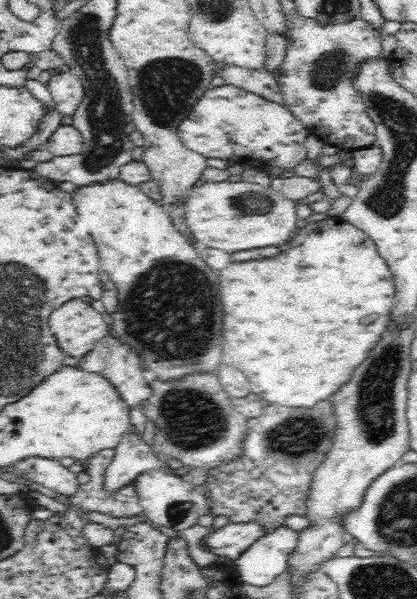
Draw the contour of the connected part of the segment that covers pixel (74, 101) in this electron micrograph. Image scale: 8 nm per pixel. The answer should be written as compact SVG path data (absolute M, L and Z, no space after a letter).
M70 71L51 77L47 84L48 91L54 100L55 109L62 117L73 117L74 111L85 95L81 81Z

